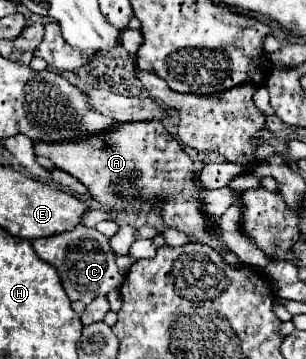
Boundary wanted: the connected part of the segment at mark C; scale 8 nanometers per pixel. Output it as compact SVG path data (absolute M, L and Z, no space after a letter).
M77 227L75 231L63 235L35 239L33 249L41 261L53 265L59 271L63 289L71 301L83 301L89 305L95 297L117 291L123 283L123 277L115 265L115 253L111 251L109 241L97 229Z

